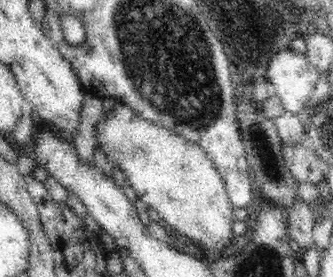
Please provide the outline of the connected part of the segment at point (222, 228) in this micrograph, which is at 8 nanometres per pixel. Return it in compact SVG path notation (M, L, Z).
M118 102L113 111L100 118L97 137L110 162L123 169L129 184L145 206L162 214L163 224L214 254L232 246L236 237L232 231L236 208L232 206L224 181L200 147L142 119L136 111Z

